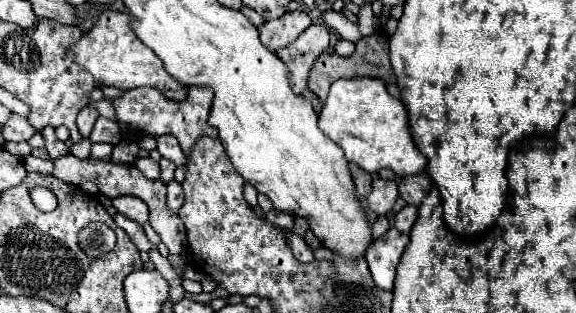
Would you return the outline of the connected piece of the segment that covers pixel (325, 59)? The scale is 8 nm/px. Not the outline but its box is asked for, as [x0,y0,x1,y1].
[309,33,395,101]

